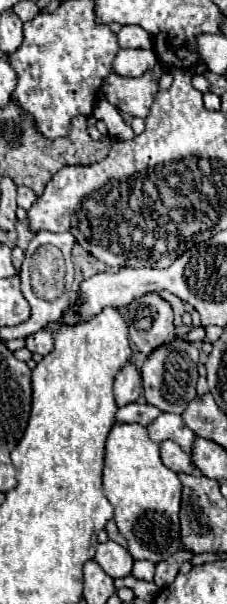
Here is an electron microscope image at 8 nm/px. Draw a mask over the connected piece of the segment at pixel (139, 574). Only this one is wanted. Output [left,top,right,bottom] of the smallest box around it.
[133,561,155,581]

